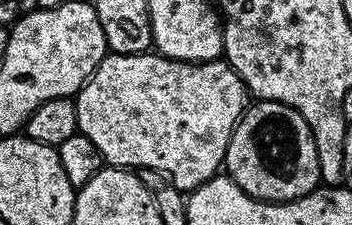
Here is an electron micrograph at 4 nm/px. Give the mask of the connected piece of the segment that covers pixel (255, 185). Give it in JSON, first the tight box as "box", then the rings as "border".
{"box":[223,101,322,201],"border":[[[257,101],[246,108],[225,148],[223,169],[244,193],[260,201],[298,201],[322,184],[311,127],[297,109],[278,101]]]}

